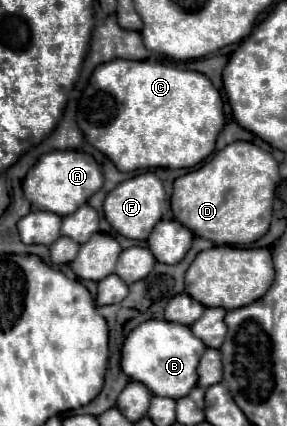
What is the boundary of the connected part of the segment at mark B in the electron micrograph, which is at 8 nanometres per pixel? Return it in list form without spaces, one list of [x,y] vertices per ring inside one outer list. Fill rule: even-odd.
[[[147,320],[133,328],[121,348],[121,370],[133,382],[141,382],[155,396],[179,400],[197,386],[197,366],[205,344],[187,326],[167,320]]]

